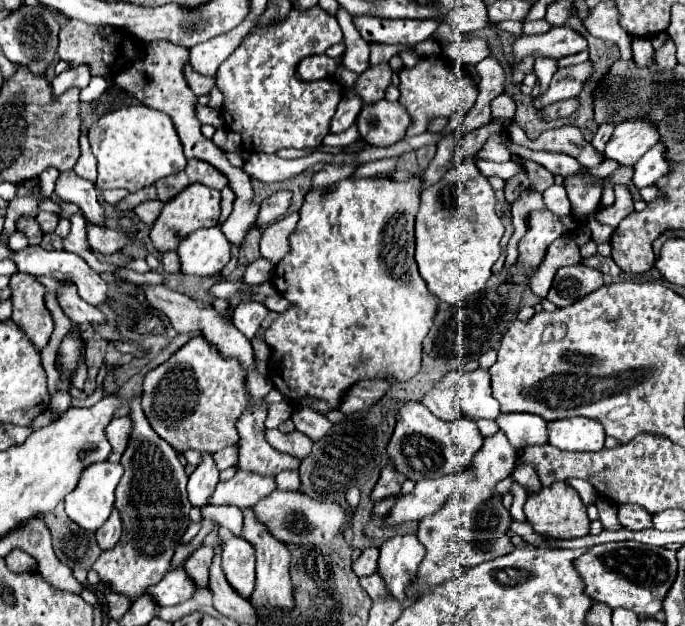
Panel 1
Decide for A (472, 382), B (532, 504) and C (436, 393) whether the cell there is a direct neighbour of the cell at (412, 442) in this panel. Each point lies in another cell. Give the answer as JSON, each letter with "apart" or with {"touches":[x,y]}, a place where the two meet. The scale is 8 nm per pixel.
{"A":{"touches":[469,417]},"B":"apart","C":{"touches":[436,415]}}

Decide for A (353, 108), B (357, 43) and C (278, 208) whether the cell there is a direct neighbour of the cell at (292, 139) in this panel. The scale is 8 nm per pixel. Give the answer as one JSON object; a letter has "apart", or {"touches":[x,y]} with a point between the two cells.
{"A":{"touches":[335,111]},"B":{"touches":[339,27]},"C":"apart"}

